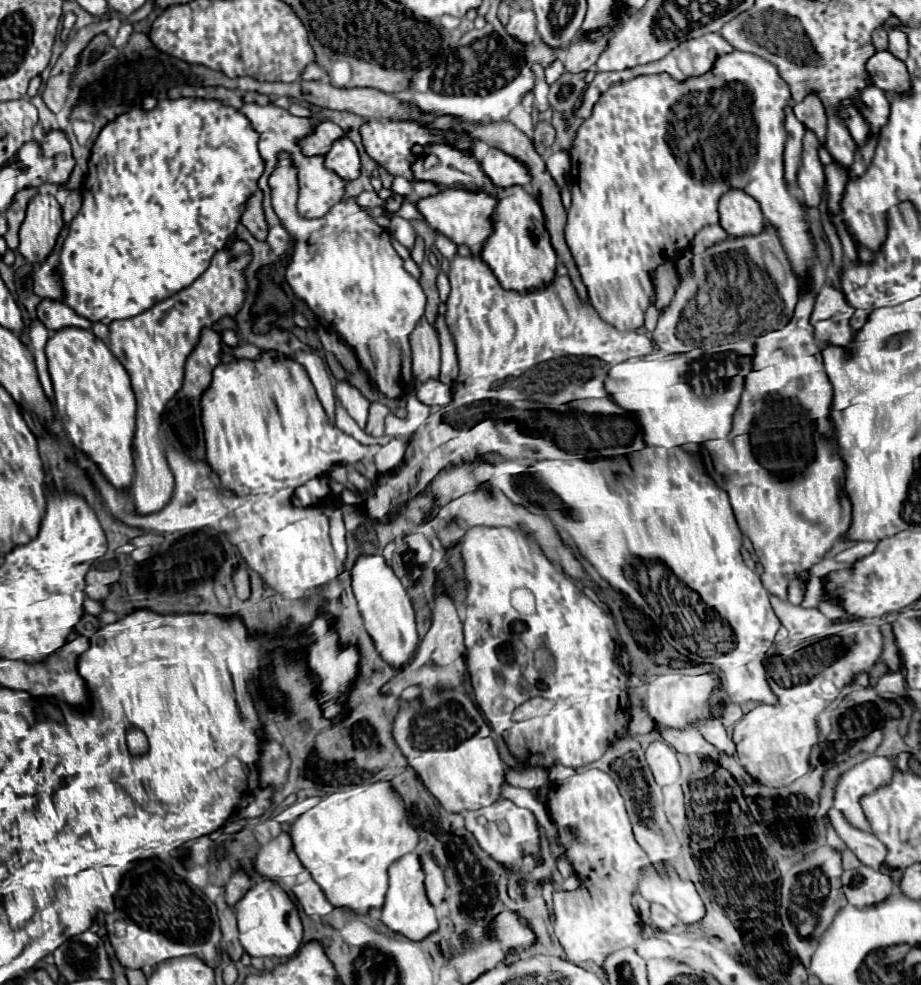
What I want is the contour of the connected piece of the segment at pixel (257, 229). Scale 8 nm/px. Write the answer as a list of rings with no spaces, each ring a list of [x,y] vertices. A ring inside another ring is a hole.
[[[256,190],[254,196],[252,196],[252,200],[248,200],[248,208],[246,208],[244,216],[242,216],[242,224],[250,230],[250,234],[256,240],[266,242],[268,224],[266,224],[264,212],[262,212],[262,190]]]

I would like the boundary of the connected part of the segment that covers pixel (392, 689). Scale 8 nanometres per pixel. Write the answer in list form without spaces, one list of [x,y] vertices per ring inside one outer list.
[[[434,580],[432,582],[432,592],[434,592],[434,604],[432,604],[432,626],[426,632],[422,644],[420,644],[420,652],[416,656],[416,660],[404,668],[404,672],[400,672],[398,676],[394,676],[392,680],[388,680],[382,686],[382,694],[384,696],[398,696],[404,688],[416,684],[422,688],[432,688],[432,682],[440,688],[446,688],[446,676],[448,676],[448,688],[454,688],[462,682],[464,670],[466,670],[466,646],[464,646],[464,634],[462,634],[462,622],[456,614],[456,606],[452,602],[452,598],[446,594],[444,582],[442,580]]]

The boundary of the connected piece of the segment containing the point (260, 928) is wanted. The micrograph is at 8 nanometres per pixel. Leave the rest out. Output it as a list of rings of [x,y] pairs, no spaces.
[[[262,880],[234,906],[240,930],[240,944],[252,958],[258,956],[294,956],[302,946],[302,924],[296,904],[270,880]]]

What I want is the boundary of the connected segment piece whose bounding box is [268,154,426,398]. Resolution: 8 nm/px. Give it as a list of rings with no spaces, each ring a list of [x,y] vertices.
[[[280,154],[280,162],[270,176],[268,184],[272,188],[272,206],[280,224],[294,240],[294,254],[286,268],[286,282],[330,330],[334,330],[346,344],[350,344],[360,360],[360,366],[368,372],[370,380],[388,398],[404,396],[402,388],[402,352],[410,350],[410,334],[418,320],[424,316],[426,294],[420,282],[404,270],[404,262],[392,246],[390,232],[376,224],[370,208],[364,208],[356,198],[340,200],[322,218],[308,220],[298,216],[296,203],[299,188],[296,168],[290,164],[286,154]]]

